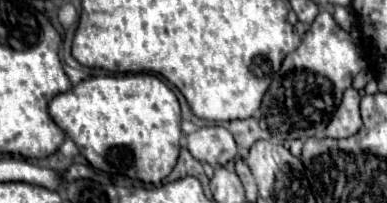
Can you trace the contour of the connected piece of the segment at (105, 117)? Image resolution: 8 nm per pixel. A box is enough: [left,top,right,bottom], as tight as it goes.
[49,74,181,186]

